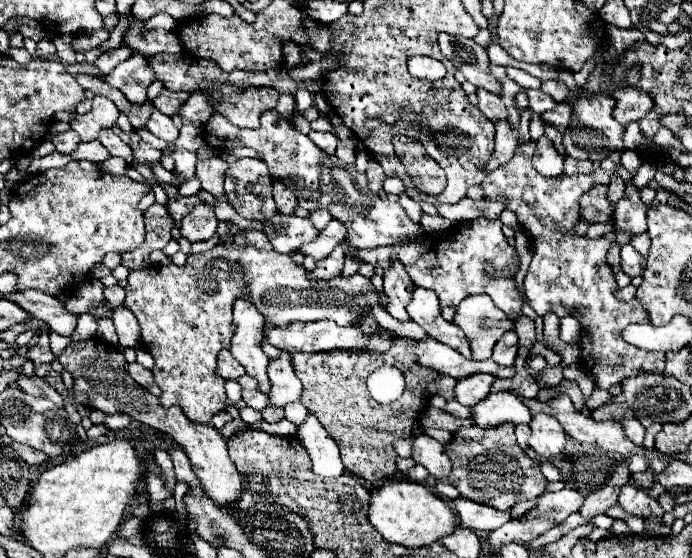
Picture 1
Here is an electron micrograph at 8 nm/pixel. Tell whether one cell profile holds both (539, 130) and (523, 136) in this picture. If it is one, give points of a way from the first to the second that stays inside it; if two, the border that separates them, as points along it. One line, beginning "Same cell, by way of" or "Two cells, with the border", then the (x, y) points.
Two cells, with the border (531, 141), (529, 120), (531, 120), (531, 112), (533, 112)

